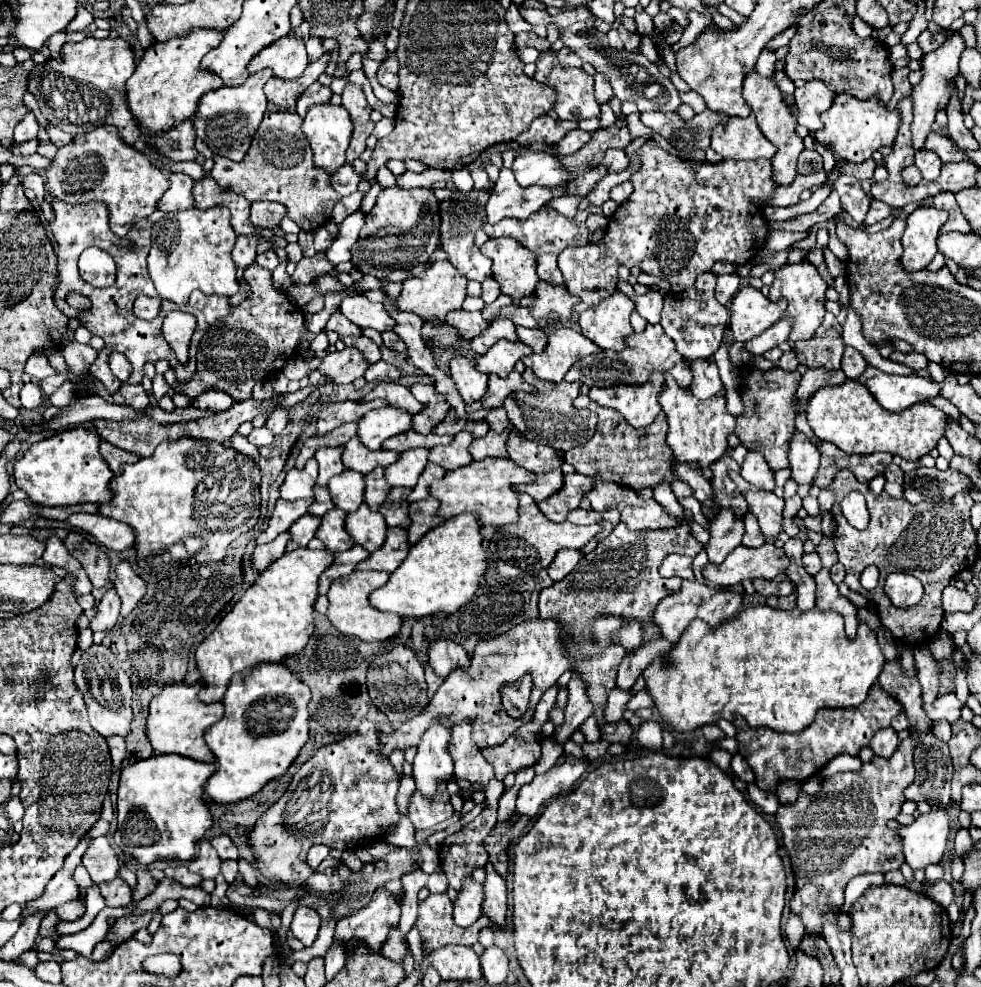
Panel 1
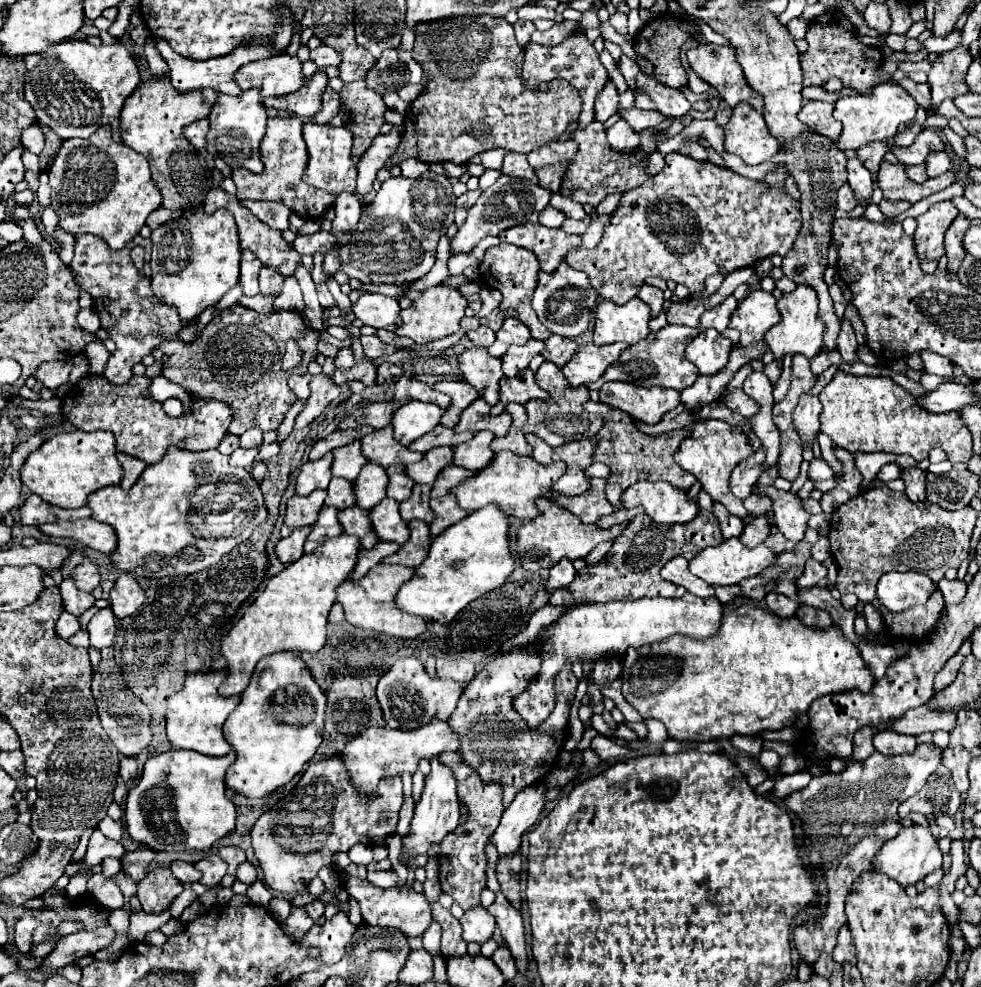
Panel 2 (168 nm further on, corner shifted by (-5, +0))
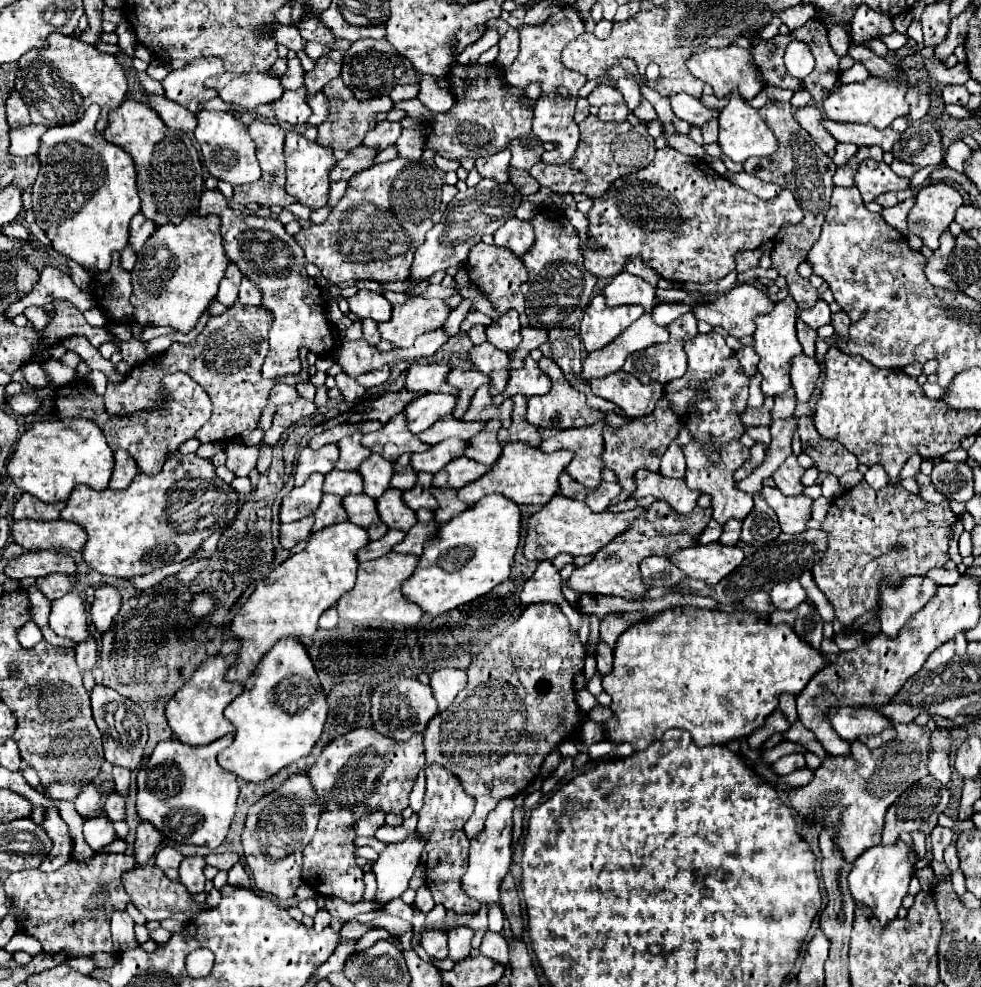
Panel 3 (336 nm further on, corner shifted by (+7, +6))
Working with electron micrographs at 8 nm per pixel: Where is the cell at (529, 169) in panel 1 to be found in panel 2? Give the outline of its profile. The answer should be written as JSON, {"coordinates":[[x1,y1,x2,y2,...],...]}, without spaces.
{"coordinates":[[507,152,505,160,503,160,503,174,515,176,515,178,527,178,527,180,537,180,535,170,529,166,527,162,527,154,517,154,517,152]]}

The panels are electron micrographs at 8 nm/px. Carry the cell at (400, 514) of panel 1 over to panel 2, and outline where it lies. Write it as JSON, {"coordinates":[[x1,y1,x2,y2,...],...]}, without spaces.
{"coordinates":[[415,484,413,486,411,498,401,502,401,506,399,506,399,514,405,522,423,520,429,524,433,520,433,512,429,508,429,492,431,492,429,484]]}

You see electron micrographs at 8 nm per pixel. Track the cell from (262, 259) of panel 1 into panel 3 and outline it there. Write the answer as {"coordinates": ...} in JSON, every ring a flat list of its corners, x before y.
{"coordinates":[[243,278,243,282,241,282,239,302,241,304,261,304,261,292,259,292,259,288,253,282,249,282,247,278]]}

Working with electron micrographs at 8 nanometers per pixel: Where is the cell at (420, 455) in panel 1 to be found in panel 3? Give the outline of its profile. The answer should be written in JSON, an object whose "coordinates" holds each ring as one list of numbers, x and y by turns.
{"coordinates":[[447,438,447,442,439,442,435,446,431,446,431,450,421,452,421,454,413,454,411,456,411,466,417,472,439,472,445,464,449,464,451,460,465,456,467,450,467,442,459,440,459,438]]}

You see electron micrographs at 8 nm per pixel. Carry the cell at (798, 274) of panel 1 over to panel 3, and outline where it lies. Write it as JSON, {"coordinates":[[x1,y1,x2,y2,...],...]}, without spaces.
{"coordinates":[[791,296,777,302,773,312,755,318,757,330,753,334,753,340,755,340,753,346,755,346,755,350,757,350,757,354,761,358,757,370,763,376,761,392,763,392,765,398,775,398,775,396,779,396,779,394,783,394,783,392,787,392,791,388,789,360,793,356,797,356,797,354,801,354,801,346,799,346,797,332,795,332,795,322,797,322,797,302]]}

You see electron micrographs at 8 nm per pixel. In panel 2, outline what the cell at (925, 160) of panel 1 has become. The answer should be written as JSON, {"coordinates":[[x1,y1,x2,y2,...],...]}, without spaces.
{"coordinates":[[931,152,925,164,927,164,927,174,929,174,929,178,941,176,941,174,945,174,945,172,951,168,951,160,949,160,947,152]]}

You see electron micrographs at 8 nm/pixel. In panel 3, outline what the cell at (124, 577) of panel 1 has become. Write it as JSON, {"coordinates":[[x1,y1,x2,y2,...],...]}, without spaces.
{"coordinates":[[99,586,95,590,95,602,91,604,91,622,103,634,111,628,113,618,121,608,121,594,113,586]]}

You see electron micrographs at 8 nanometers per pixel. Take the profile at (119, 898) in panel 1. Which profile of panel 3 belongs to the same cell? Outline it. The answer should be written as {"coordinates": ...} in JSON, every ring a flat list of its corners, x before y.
{"coordinates":[[141,822,137,826,137,838,135,838,137,864,145,864,163,842,165,842,165,836,151,822]]}

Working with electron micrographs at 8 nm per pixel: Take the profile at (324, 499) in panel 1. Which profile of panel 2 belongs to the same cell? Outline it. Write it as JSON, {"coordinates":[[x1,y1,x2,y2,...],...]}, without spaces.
{"coordinates":[[333,478,329,482,327,488,327,500,325,506,333,506,337,510,349,508,355,504,355,496,353,496,353,484,345,478]]}

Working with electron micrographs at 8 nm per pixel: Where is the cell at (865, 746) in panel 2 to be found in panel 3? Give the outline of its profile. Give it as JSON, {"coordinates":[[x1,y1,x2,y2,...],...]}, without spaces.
{"coordinates":[[837,706,835,710,827,710,827,720,847,742,855,742,861,734,879,734,885,728,893,728,893,724,877,714,875,708]]}

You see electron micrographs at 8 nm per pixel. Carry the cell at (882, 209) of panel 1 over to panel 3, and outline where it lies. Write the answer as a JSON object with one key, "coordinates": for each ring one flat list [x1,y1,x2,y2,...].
{"coordinates":[[911,190,889,192,889,194,883,194,883,196,879,196,879,198,877,198,877,202,879,202,881,206,895,206,895,204,899,204,899,202,903,202,903,200,911,198,911,196,913,196,913,192,911,192]]}

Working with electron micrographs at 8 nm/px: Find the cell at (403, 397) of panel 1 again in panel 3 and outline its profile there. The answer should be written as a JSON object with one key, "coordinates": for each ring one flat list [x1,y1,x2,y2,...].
{"coordinates":[[413,364,407,372,405,388,417,394,427,394,427,392,451,392,459,394,453,386,447,386,447,374,451,366,439,366,439,364]]}

